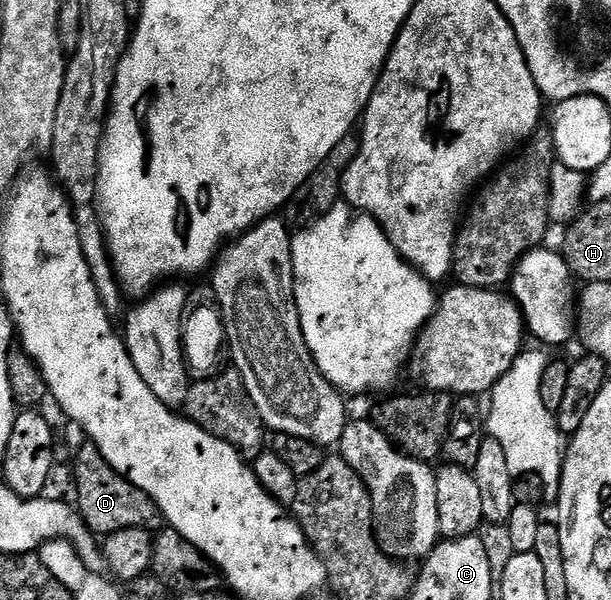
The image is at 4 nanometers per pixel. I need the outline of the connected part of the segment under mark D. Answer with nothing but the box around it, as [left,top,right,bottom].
[73,443,159,535]

